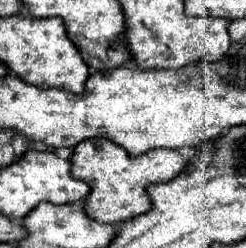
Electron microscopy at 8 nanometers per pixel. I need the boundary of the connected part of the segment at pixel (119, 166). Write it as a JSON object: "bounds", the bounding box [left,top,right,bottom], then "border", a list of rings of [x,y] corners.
{"bounds":[72,138,188,224],"border":[[[90,138],[80,142],[74,148],[72,156],[72,176],[86,180],[90,184],[90,196],[86,200],[86,208],[92,218],[106,224],[120,224],[132,220],[138,214],[144,214],[152,208],[146,188],[158,182],[170,182],[182,168],[186,168],[188,160],[178,150],[150,150],[142,156],[130,156],[118,144],[104,138]]]}

